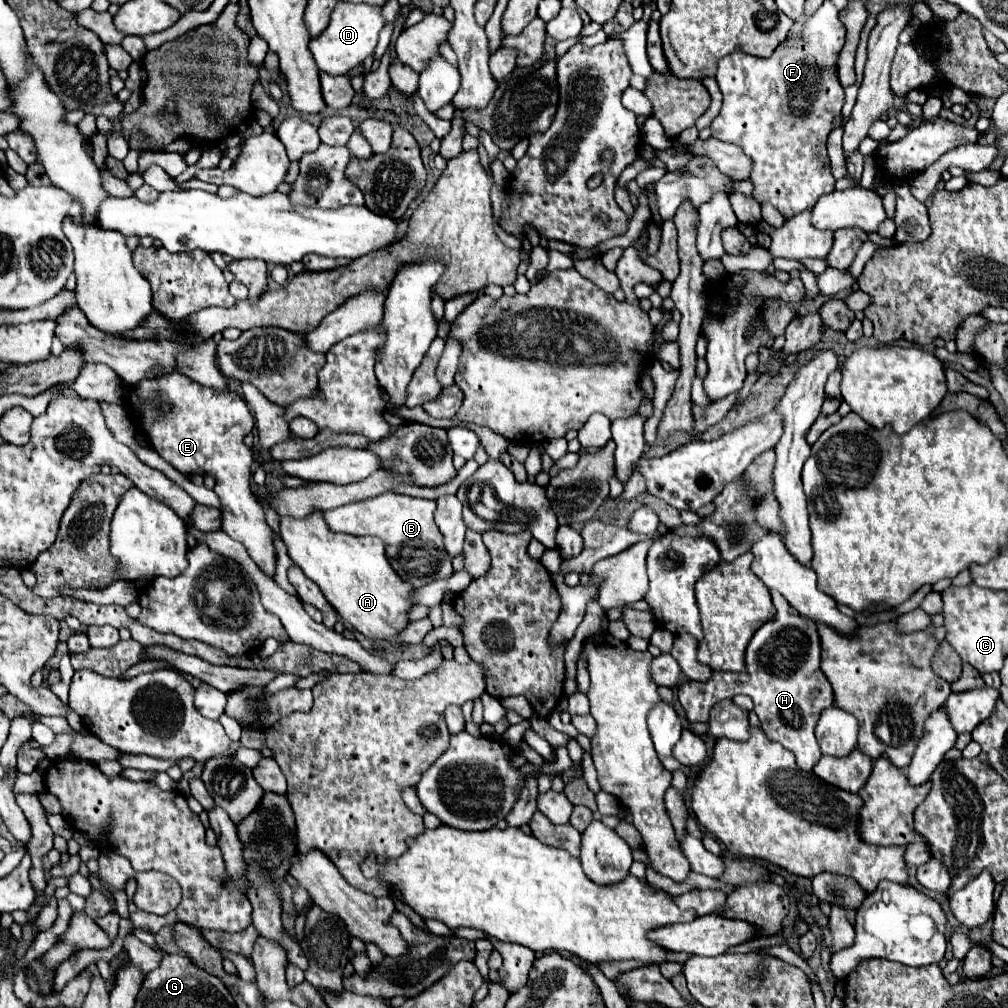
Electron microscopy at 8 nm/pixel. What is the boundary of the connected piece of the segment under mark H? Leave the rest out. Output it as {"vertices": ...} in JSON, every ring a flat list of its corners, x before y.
{"vertices":[[770,590,770,594,772,594,772,602,776,606,776,616,774,616,774,620,766,622,760,630,756,630,754,638,750,640,750,644,746,648,746,672,744,674,714,672,706,684,704,682,692,682,692,680,684,682,678,688,678,700,684,706,690,722,706,722,710,708,716,702,726,700,726,698,734,698,738,694,750,696,754,702,754,712,760,718,762,730,768,734,768,738,774,742,780,742,786,750,790,750,796,756,796,764,800,770,810,772,822,756,818,742,814,738,814,726,818,722,820,712,834,704,834,692,832,692,828,678,820,670,820,638,816,632,816,624,812,620,804,618,802,614,798,614,788,604,788,600,784,596,780,596,780,592]]}

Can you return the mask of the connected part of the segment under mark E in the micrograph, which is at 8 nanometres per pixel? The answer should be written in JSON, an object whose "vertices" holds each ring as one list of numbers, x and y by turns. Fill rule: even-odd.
{"vertices":[[174,372,170,378,140,380,130,392,132,418,140,432,166,462,182,474,202,474,216,480,214,492,222,504,224,524,222,530,234,540,240,540,252,560,270,576,276,568,276,550,272,544,272,528,264,520,264,512,250,490,252,450,244,446,244,436,254,428,254,416,246,402,232,390,206,388,188,376],[164,398,172,408,162,412,160,400]]}

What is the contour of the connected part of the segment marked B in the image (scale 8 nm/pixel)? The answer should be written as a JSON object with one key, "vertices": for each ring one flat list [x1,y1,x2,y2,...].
{"vertices":[[386,492,372,500,362,500,356,504,346,504,328,510,324,512,324,518,334,532,382,538,386,544,386,556,396,574,404,582,412,584,412,588,420,588,432,580,448,578,452,574,452,558,444,548,444,540,438,526,434,524,434,510,434,500]]}

